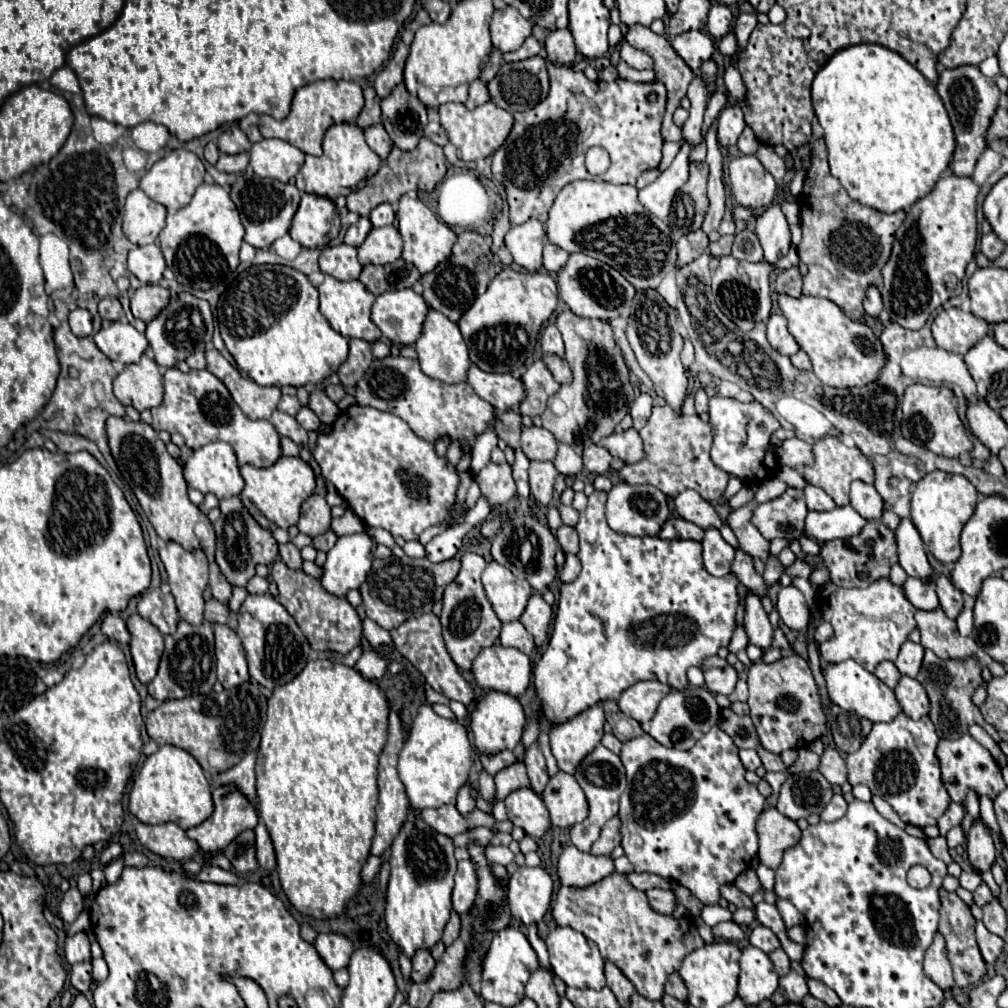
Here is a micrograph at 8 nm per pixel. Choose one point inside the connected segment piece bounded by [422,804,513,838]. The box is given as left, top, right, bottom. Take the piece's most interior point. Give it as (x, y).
(447, 820)

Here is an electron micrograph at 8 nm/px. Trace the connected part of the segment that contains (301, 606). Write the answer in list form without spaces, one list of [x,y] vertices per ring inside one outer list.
[[[276,560],[270,566],[270,578],[278,584],[278,602],[294,616],[296,624],[308,638],[310,646],[318,652],[332,650],[338,654],[348,654],[354,646],[362,640],[362,620],[356,612],[356,608],[350,606],[350,602],[342,596],[326,592],[320,582],[312,576],[308,576],[302,568],[292,570],[282,560]]]

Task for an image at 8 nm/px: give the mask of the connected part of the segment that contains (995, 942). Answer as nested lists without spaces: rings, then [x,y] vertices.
[[[976,922],[976,940],[978,940],[980,952],[982,952],[984,960],[986,960],[986,964],[994,964],[998,960],[998,956],[1002,954],[1004,940],[1000,936],[988,932],[982,922]]]

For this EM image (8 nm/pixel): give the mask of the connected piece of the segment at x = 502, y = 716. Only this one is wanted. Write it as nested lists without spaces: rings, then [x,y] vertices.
[[[488,692],[474,708],[472,712],[472,732],[474,732],[474,744],[476,744],[476,750],[480,754],[496,754],[500,750],[512,750],[520,738],[522,738],[522,732],[524,732],[524,710],[520,706],[520,702],[510,696],[510,694],[504,694],[504,692]]]

